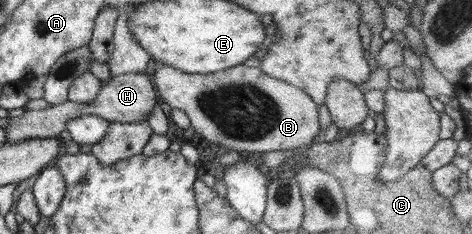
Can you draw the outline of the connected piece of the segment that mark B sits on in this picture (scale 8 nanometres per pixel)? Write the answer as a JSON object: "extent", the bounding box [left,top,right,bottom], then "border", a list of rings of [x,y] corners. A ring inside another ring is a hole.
{"extent":[152,64,321,155],"border":[[[240,64],[214,73],[191,74],[166,65],[155,71],[152,81],[170,107],[186,113],[197,134],[223,149],[256,155],[264,151],[298,149],[312,144],[321,133],[318,107],[312,98],[299,87],[266,75],[259,67]]]}

